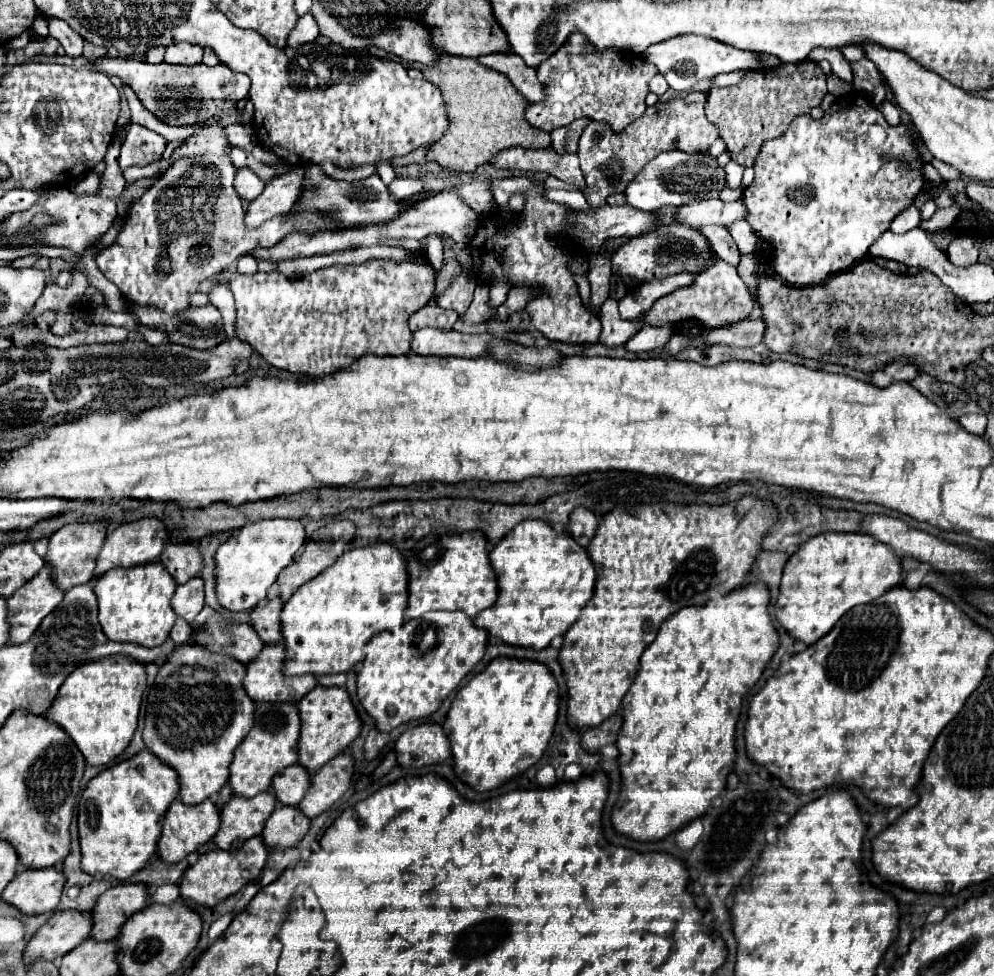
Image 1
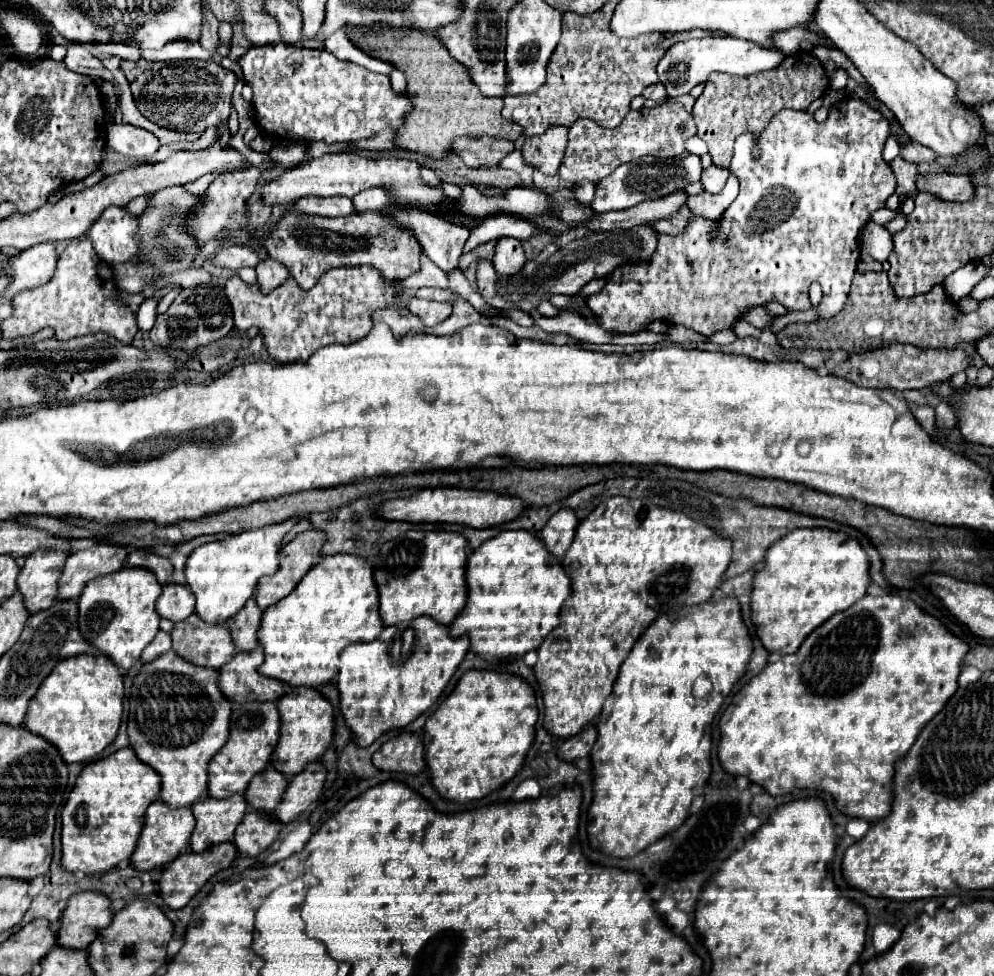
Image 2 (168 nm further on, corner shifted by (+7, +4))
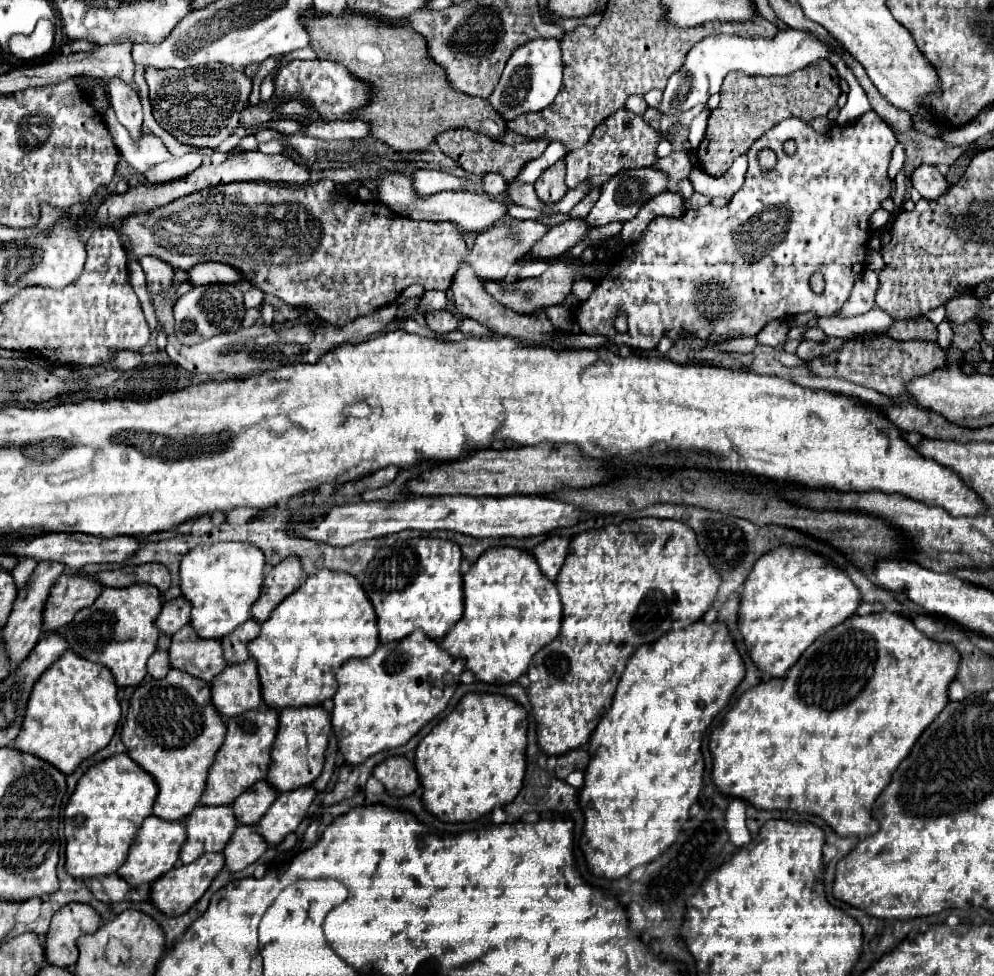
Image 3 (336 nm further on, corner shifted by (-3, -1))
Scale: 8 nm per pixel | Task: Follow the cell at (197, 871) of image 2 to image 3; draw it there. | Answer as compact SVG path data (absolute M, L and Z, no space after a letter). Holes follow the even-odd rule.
M204 854L202 858L194 860L192 864L180 864L174 866L170 872L166 872L162 878L158 878L152 886L152 902L166 914L166 916L182 916L184 912L188 912L198 900L200 896L208 890L208 886L212 884L212 880L216 878L216 874L224 868L224 854Z

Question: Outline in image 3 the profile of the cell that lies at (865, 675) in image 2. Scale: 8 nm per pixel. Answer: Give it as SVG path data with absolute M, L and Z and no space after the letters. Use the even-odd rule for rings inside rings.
M878 612L878 614L866 614L866 616L852 616L844 624L820 636L784 676L760 682L758 686L750 688L748 692L740 696L738 704L726 714L724 722L718 728L714 728L710 736L710 752L714 758L714 772L712 772L714 784L718 786L720 792L728 796L746 798L746 802L750 802L758 810L788 810L790 808L796 812L818 814L840 836L864 836L864 832L874 834L878 830L878 822L870 816L870 808L874 806L874 800L880 796L882 788L886 788L886 784L890 782L890 776L896 772L898 764L910 754L910 748L914 748L914 744L918 742L918 736L922 736L922 732L932 724L932 720L948 704L948 688L958 674L960 658L962 656L954 648L954 644L936 642L924 636L914 626L914 622L910 618L904 618L902 614Z

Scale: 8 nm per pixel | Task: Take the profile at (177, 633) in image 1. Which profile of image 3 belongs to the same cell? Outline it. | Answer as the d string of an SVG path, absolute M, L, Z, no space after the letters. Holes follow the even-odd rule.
M156 650L150 658L148 658L148 674L152 678L162 678L166 676L166 672L170 670L170 656L166 650Z

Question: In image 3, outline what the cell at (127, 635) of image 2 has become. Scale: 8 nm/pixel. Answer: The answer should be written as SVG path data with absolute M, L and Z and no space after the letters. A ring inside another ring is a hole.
M132 584L126 588L104 588L92 606L82 608L66 626L70 650L78 656L106 664L118 686L140 684L146 676L146 660L156 652L160 630L156 618L162 610L162 594L152 584Z

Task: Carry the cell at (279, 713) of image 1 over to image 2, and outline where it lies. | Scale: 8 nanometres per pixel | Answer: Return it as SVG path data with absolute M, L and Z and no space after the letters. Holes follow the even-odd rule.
M234 703L230 737L208 763L208 795L214 799L226 799L228 795L244 793L248 781L266 769L272 745L276 745L276 703Z

